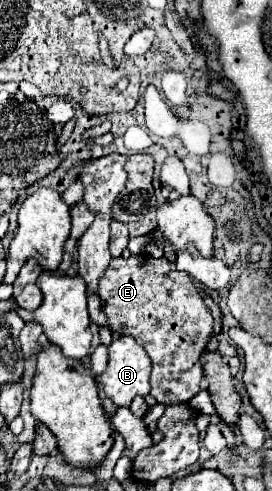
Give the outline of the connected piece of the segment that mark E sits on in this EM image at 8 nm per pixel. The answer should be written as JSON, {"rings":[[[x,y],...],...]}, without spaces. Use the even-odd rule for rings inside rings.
{"rings":[[[149,254],[129,256],[129,258],[113,258],[105,276],[99,282],[101,308],[109,318],[109,328],[119,332],[121,336],[133,336],[147,352],[153,362],[151,372],[151,396],[159,404],[185,404],[195,394],[199,394],[199,382],[203,378],[201,354],[207,348],[207,342],[213,334],[213,316],[205,306],[199,290],[193,286],[191,278],[185,272],[179,272],[175,264],[167,258],[153,258]]]}

